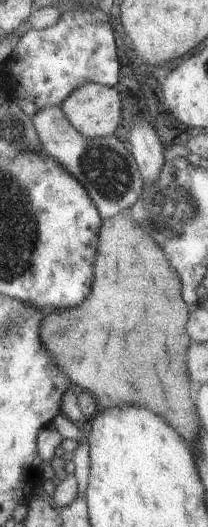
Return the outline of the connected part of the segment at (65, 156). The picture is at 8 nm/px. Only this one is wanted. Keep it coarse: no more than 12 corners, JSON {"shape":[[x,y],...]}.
{"shape":[[58,106],[30,117],[43,150],[102,219],[140,198],[143,179],[116,138],[88,139]]}

